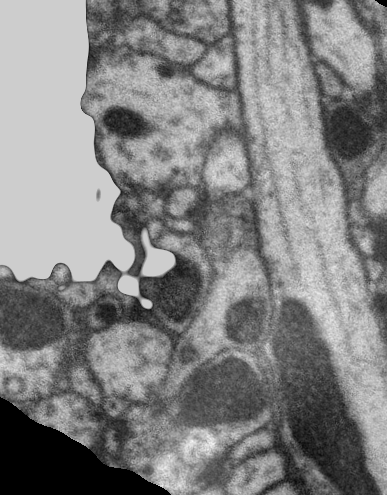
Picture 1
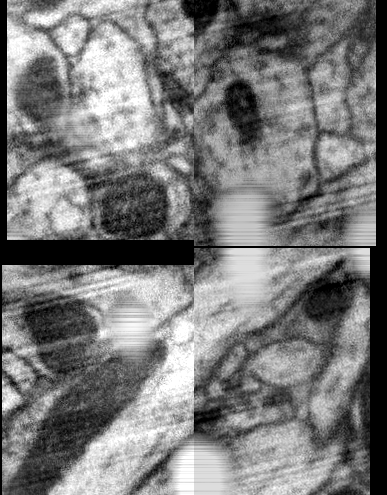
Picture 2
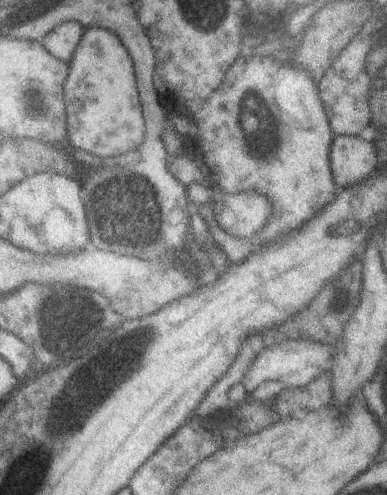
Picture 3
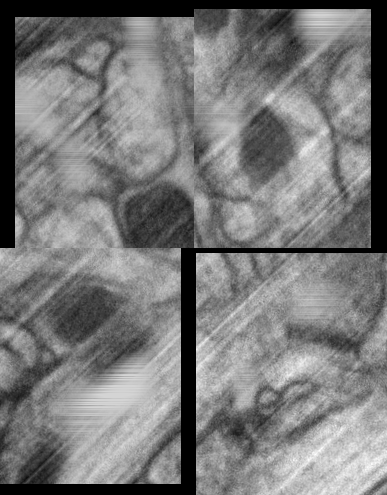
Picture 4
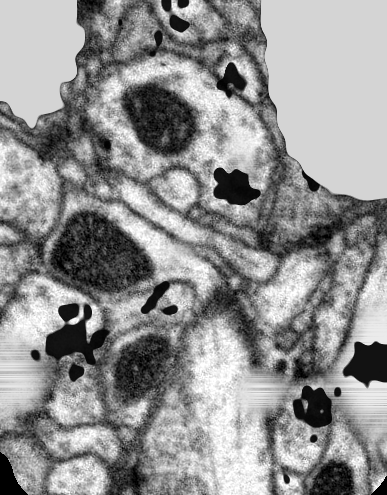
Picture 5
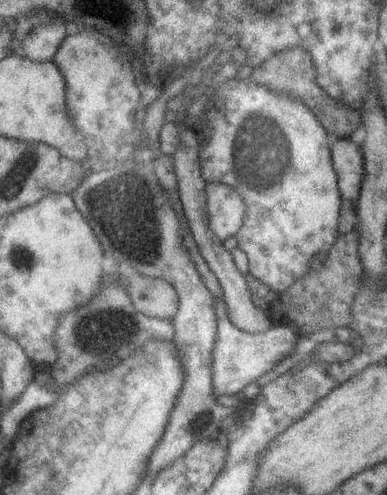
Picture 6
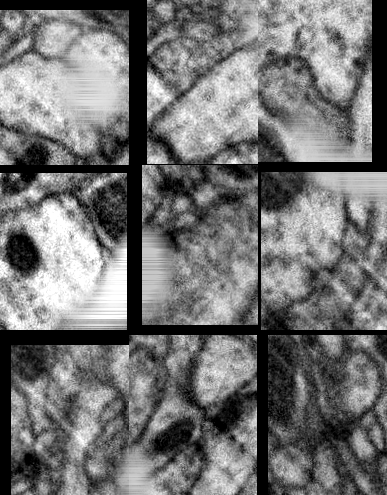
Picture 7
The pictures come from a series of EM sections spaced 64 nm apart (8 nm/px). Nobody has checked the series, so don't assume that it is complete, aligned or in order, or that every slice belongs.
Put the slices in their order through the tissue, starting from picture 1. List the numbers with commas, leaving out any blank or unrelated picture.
1, 2, 3, 4, 5, 6, 7

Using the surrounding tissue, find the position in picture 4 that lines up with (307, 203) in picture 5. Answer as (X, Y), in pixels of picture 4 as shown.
(347, 309)

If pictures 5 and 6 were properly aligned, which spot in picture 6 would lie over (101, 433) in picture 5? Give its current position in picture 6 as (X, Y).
(22, 361)

